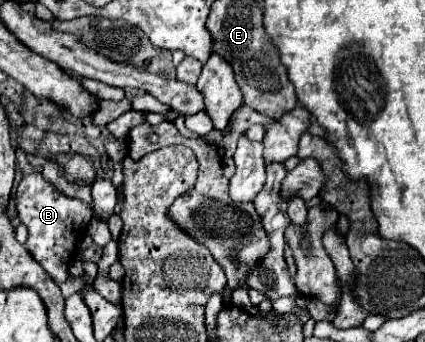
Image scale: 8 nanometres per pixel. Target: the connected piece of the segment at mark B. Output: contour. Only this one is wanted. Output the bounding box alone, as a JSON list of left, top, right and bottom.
[16,173,92,285]

